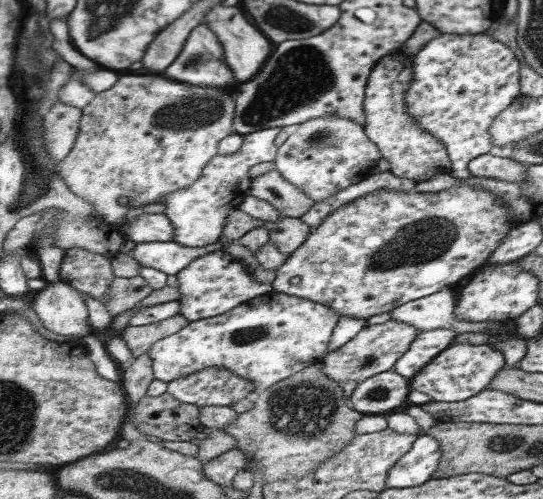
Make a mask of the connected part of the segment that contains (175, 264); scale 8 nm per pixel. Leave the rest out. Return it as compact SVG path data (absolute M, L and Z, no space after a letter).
M172 240L137 244L133 255L146 267L178 275L197 257L202 257L204 250L205 247L186 247Z

